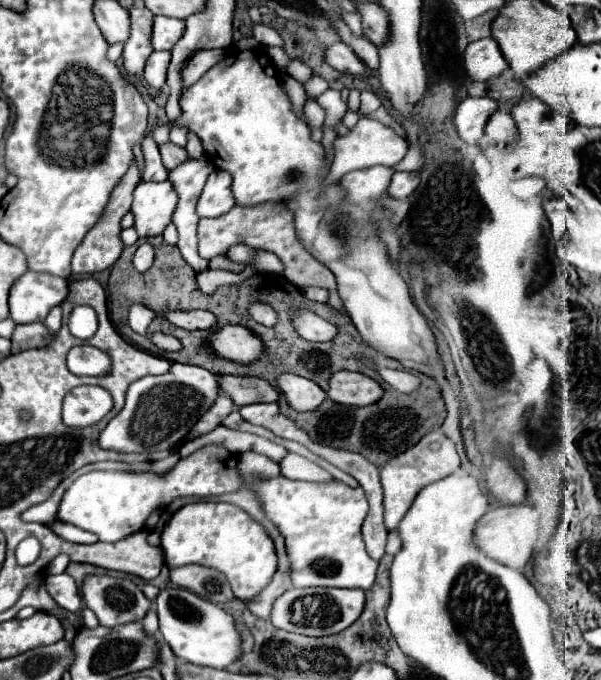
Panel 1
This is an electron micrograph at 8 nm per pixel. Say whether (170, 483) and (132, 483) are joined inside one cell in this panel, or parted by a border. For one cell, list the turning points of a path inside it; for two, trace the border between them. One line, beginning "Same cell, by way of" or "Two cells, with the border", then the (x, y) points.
Same cell, by way of (151, 486)

